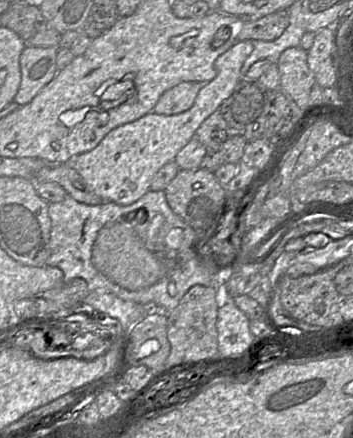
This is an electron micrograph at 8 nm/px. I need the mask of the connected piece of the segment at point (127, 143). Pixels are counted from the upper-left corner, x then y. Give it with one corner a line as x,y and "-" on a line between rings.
250,40
236,42
216,59
215,78
201,86
191,108
175,115
160,115
152,111
111,130
93,150
74,158
72,165
75,170
104,202
128,206
138,201
150,190
152,180
162,166
175,159
201,123
232,94
241,79
241,67
253,48

